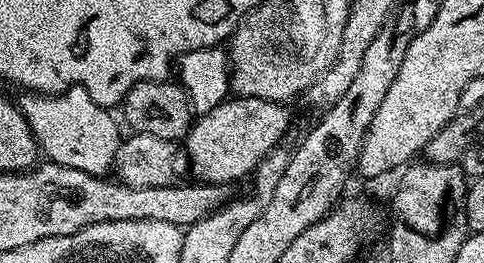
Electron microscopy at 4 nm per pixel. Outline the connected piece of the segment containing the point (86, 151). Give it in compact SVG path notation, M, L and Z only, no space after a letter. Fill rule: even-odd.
M72 86L66 92L58 94L23 94L18 97L19 109L27 119L28 126L39 144L39 151L52 164L69 166L73 170L85 170L85 174L106 177L115 167L115 159L119 153L121 135L119 128L115 125L112 113L102 108L97 102L89 98L84 88Z

